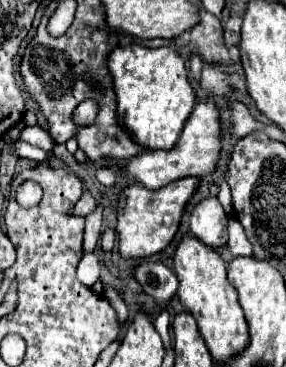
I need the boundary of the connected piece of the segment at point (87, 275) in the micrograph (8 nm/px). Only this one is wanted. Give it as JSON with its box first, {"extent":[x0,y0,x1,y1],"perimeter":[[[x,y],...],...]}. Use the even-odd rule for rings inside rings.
{"extent":[78,253,100,287],"perimeter":[[[86,253],[78,263],[78,281],[92,287],[100,279],[100,261],[94,253]]]}

